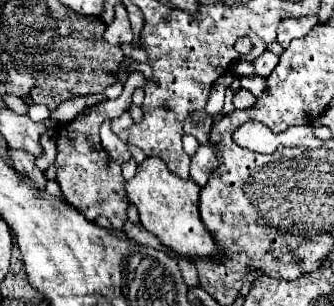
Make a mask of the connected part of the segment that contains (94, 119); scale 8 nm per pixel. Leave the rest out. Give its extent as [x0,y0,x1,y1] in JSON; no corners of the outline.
[55,73,145,231]

